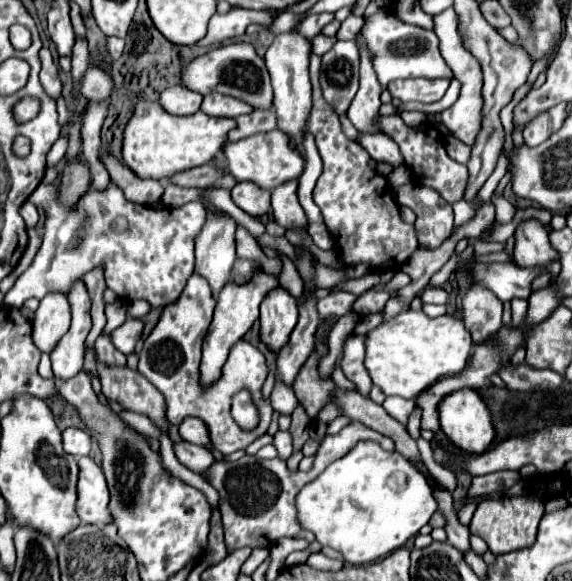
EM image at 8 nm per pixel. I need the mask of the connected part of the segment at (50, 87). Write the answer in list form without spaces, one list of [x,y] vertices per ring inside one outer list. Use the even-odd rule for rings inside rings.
[[[41,48],[41,50],[39,50],[39,60],[41,60],[41,72],[39,72],[41,84],[43,84],[45,92],[47,92],[51,98],[57,98],[57,96],[61,94],[61,82],[59,82],[57,66],[53,64],[51,52],[49,52],[47,48]]]

